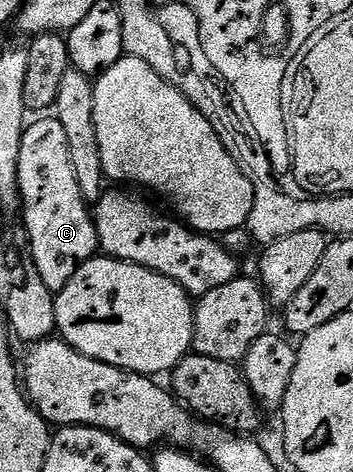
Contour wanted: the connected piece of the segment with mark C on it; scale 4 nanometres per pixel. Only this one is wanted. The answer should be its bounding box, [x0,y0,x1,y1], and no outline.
[19,117,98,293]

